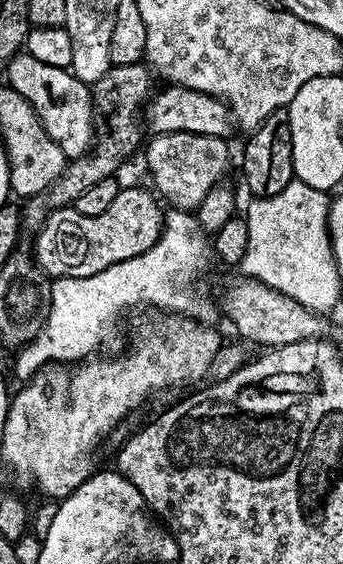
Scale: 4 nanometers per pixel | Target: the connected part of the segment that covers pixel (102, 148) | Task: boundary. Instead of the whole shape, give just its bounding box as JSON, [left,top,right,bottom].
[20,62,152,228]

